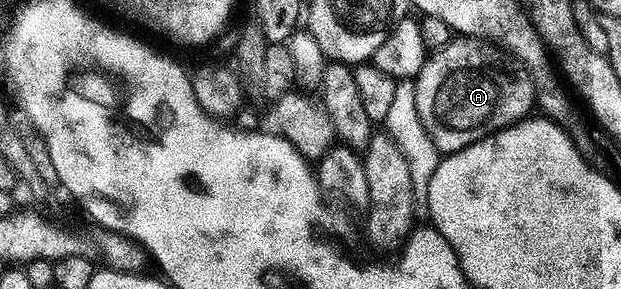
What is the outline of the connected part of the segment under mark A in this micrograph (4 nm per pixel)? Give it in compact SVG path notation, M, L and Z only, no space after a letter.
M454 36L447 47L432 50L426 56L415 78L415 107L419 107L419 119L423 119L427 135L431 135L442 155L471 147L490 133L497 133L500 129L507 129L518 121L526 120L534 112L536 95L533 76L525 70L525 66L492 41L483 41L480 37Z

